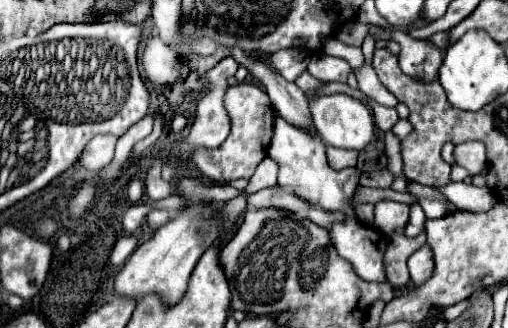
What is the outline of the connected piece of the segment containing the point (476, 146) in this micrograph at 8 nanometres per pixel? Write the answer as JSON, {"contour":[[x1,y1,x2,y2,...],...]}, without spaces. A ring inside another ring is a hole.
{"contour":[[466,141,456,145,454,163,464,167,472,177,480,175,486,165,486,147,480,141]]}

